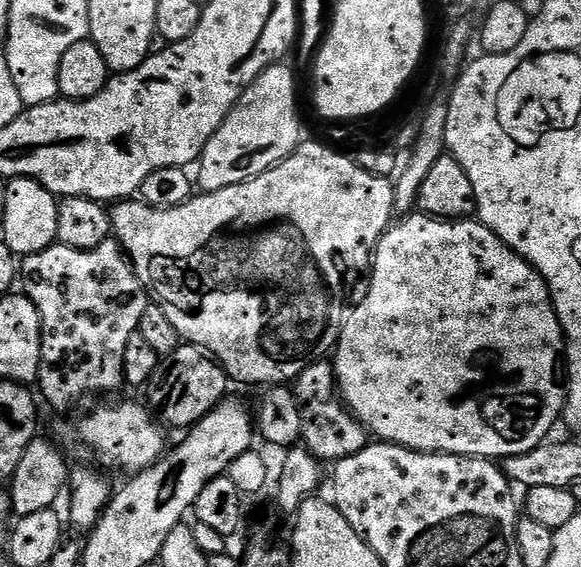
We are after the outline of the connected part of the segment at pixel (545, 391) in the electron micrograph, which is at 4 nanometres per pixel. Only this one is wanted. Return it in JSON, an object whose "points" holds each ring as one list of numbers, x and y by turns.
{"points":[[412,212,400,217,394,224,388,226,378,246,375,247,373,265,370,267,371,283,367,286,367,295,355,306,355,311,348,313,343,319,343,325,339,332,339,341,336,342,333,351,333,365,335,367,335,381,337,389,347,404,347,409,367,427,368,431,376,439,392,442,398,446,404,446,410,450,423,450,426,454,465,454,468,458,490,458,492,460,506,460,516,458,519,454,528,454,531,450,543,445,547,434,555,426,555,421,560,421,565,410,565,382,561,377,561,363,565,358,565,339,559,318,555,315,555,305,551,302,551,292,547,288,547,281,531,267,527,259,522,258,517,252,513,252,501,241,489,227,478,220,444,220,442,218,430,218,422,212]]}

